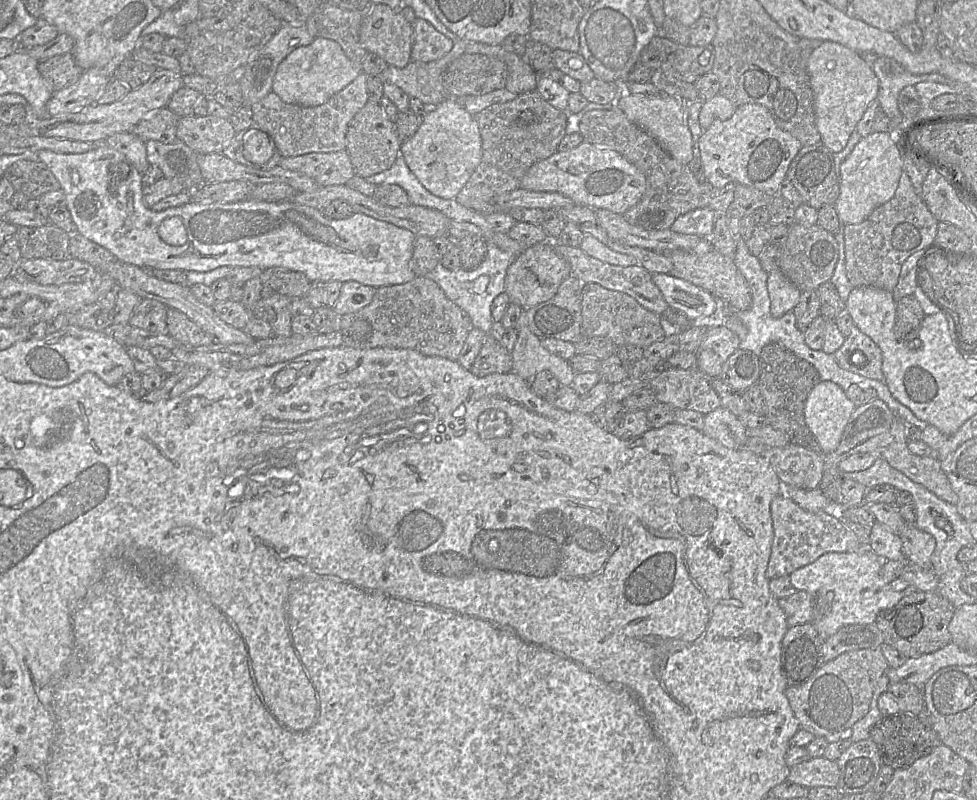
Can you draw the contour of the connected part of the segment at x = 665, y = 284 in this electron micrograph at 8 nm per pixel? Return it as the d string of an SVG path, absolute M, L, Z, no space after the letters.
M652 273L670 309L683 313L691 322L712 322L719 311L719 301L708 291L670 274Z

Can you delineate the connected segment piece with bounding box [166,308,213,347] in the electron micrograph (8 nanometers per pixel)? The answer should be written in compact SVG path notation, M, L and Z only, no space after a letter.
M168 308L166 322L168 334L183 346L197 347L213 343L209 335L177 309Z

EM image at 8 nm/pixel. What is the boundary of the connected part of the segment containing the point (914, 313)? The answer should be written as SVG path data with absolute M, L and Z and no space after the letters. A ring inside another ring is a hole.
M914 294L902 297L896 303L896 321L894 334L898 341L910 341L913 348L920 347L917 339L919 329L924 317L924 311Z

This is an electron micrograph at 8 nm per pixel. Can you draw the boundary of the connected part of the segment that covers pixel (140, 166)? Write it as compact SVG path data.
M132 131L116 133L108 137L104 143L125 156L127 163L124 168L127 171L129 165L132 165L142 174L149 167L145 142Z

